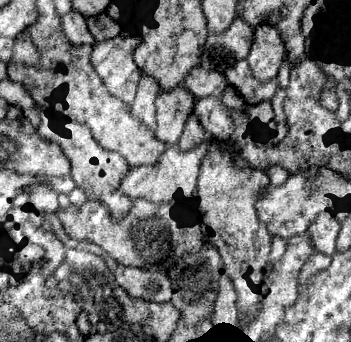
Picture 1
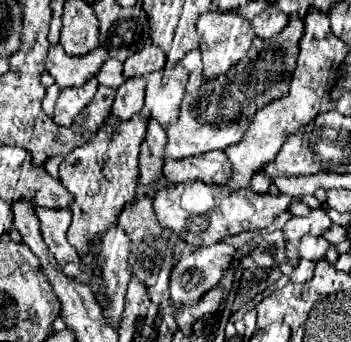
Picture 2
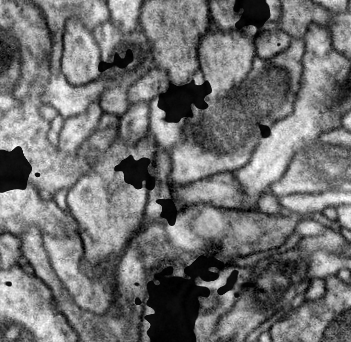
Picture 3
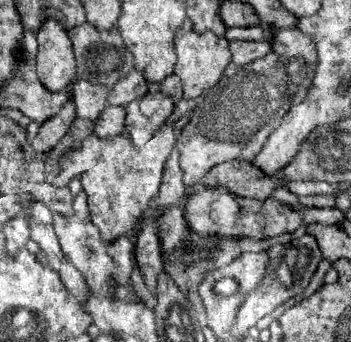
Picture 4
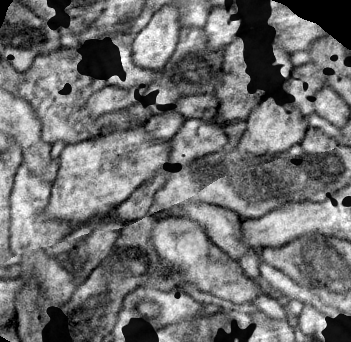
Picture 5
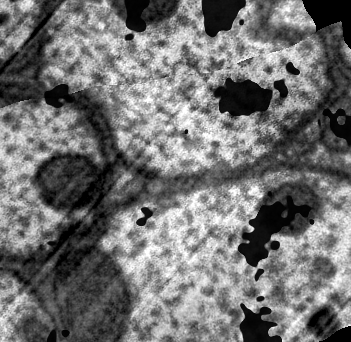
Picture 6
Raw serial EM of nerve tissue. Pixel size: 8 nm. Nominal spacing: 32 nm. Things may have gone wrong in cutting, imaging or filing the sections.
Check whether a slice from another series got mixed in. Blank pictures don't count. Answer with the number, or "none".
6

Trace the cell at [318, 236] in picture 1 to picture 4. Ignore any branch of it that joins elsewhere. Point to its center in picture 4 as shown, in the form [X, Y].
[16, 231]

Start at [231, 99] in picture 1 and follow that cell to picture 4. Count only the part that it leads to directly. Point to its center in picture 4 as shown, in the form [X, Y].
[90, 100]

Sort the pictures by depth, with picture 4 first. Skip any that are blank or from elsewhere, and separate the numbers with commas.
4, 5, 3, 2, 1

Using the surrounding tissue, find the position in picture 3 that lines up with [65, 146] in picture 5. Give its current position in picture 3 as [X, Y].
[66, 192]

